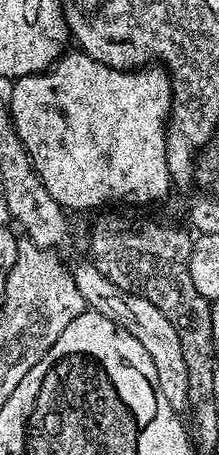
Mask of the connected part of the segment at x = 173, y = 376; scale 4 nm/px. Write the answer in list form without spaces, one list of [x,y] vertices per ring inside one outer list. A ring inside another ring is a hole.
[[[87,262],[74,267],[76,284],[78,291],[82,293],[84,298],[85,308],[102,313],[102,317],[106,317],[122,329],[126,329],[126,333],[130,333],[134,337],[134,341],[138,341],[138,345],[142,345],[142,349],[146,349],[146,353],[150,353],[150,361],[154,361],[154,369],[158,372],[158,385],[162,388],[166,403],[170,405],[170,409],[174,409],[177,413],[187,412],[190,373],[186,369],[186,357],[182,357],[182,341],[178,341],[178,329],[174,329],[174,325],[170,325],[166,313],[162,313],[162,309],[158,309],[158,305],[150,305],[150,301],[146,301],[146,297],[138,297],[126,289],[118,289],[118,285],[114,285],[114,281],[110,281],[110,277],[106,277],[97,269],[95,262]]]

